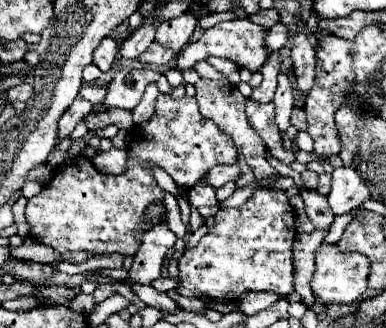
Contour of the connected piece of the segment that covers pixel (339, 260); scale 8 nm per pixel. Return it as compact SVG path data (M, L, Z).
M322 244L316 250L316 272L314 272L310 284L312 284L312 292L322 302L330 302L330 304L352 304L352 302L360 300L362 294L368 290L368 286L366 286L368 274L370 274L370 262L368 262L368 258L364 254L344 252L338 246L334 246L334 244Z

